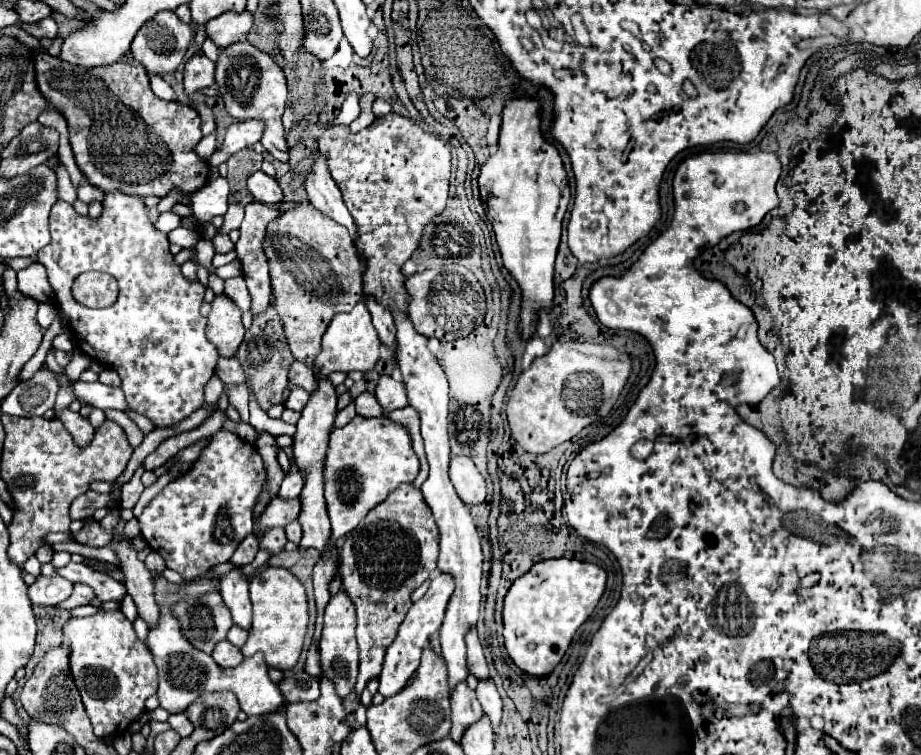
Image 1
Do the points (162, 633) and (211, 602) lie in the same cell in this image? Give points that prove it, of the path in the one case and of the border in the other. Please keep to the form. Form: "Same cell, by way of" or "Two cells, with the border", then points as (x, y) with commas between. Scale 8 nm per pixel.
Two cells, with the border (193, 647), (189, 641), (186, 641), (186, 638), (182, 635), (178, 620), (171, 614), (173, 604), (181, 601), (183, 598), (199, 597), (219, 588)

